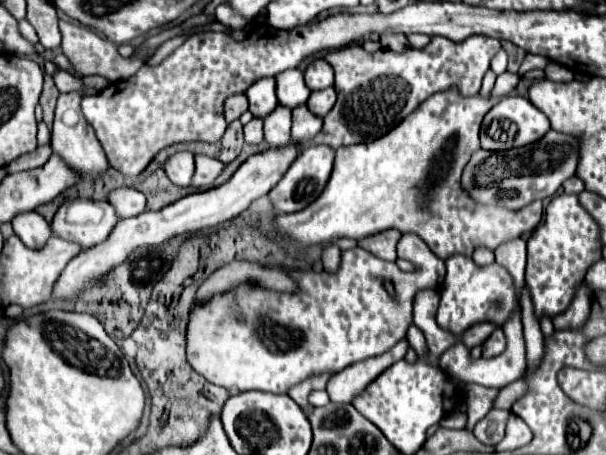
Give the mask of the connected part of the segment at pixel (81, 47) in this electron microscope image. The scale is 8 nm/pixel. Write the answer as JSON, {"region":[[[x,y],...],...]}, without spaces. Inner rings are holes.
{"region":[[[59,19],[59,29],[61,29],[61,35],[63,35],[63,43],[61,43],[61,49],[65,53],[65,57],[69,59],[69,63],[73,65],[73,69],[79,73],[79,75],[103,75],[107,77],[111,83],[119,81],[119,79],[127,79],[131,75],[135,75],[135,71],[139,71],[139,67],[143,65],[143,55],[157,49],[161,43],[165,43],[167,39],[175,37],[179,33],[181,27],[177,29],[169,29],[169,31],[161,31],[153,37],[149,37],[141,49],[139,49],[139,55],[137,57],[129,57],[129,59],[123,59],[119,53],[117,53],[117,47],[107,41],[107,39],[101,39],[99,35],[95,35],[89,27],[83,27],[81,23],[71,23],[71,21],[63,21]]]}

